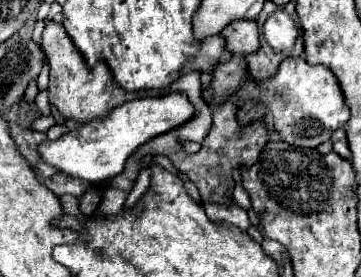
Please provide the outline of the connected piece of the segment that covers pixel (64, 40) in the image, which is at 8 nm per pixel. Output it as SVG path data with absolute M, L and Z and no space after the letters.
M47 22L45 30L43 30L43 52L49 58L49 66L51 66L51 76L49 76L49 100L51 104L57 106L57 110L65 116L65 118L73 118L79 124L97 120L105 114L109 114L113 108L121 106L127 100L133 98L145 98L145 96L155 96L159 94L159 90L141 90L141 92L127 92L123 90L111 70L107 68L105 62L97 62L95 66L89 66L85 62L85 58L81 56L81 52L75 48L75 44L71 42L71 38L67 36L63 24L55 24L55 22Z

